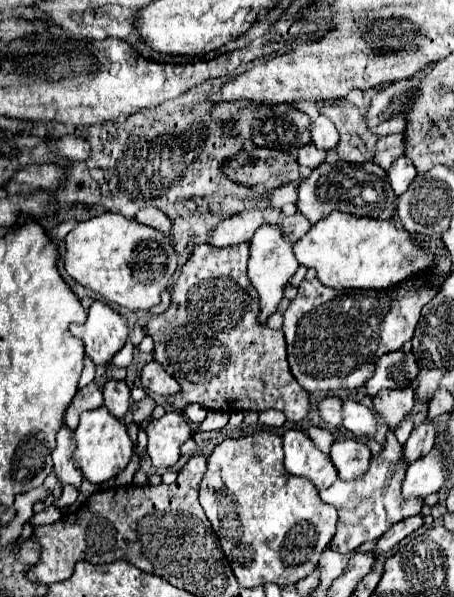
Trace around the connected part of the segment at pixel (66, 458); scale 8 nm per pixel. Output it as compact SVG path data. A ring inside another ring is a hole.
M64 424L56 436L56 450L52 452L52 460L54 460L54 472L60 480L62 486L72 484L80 490L82 484L82 474L78 474L78 470L74 470L74 462L72 462L72 452L74 452L74 442L72 442L72 430Z

